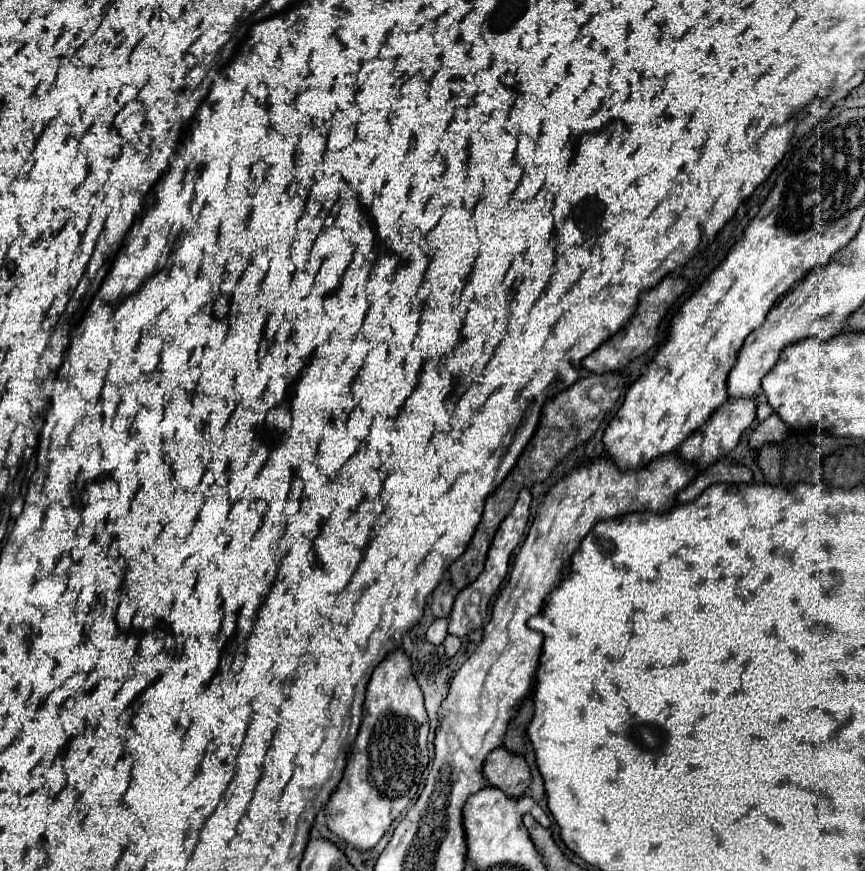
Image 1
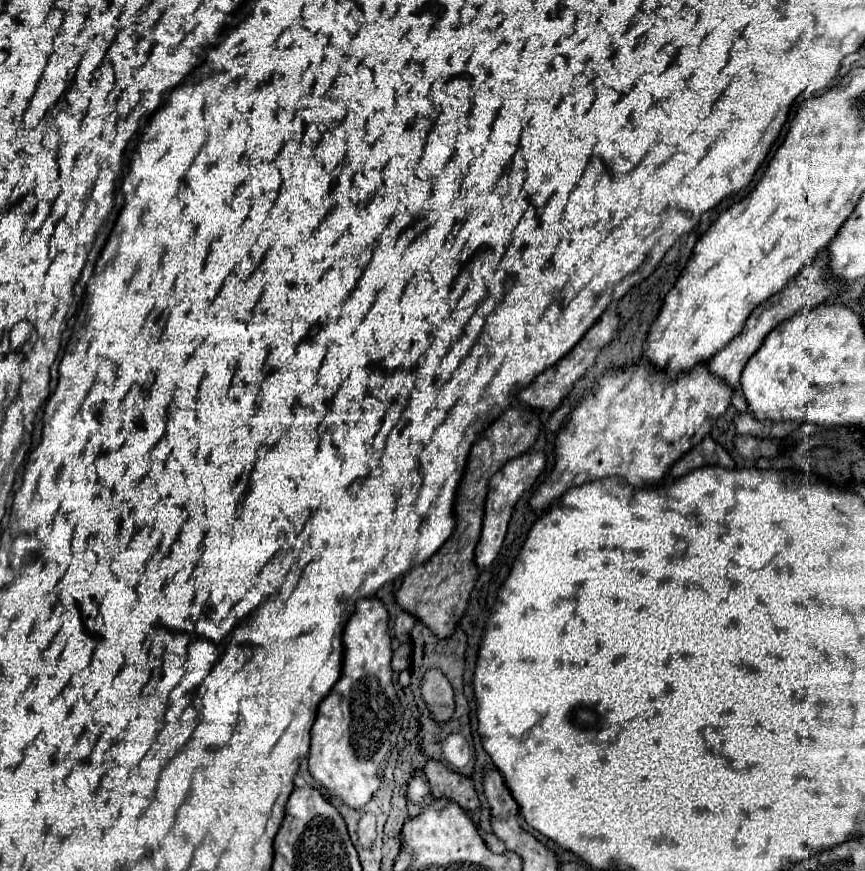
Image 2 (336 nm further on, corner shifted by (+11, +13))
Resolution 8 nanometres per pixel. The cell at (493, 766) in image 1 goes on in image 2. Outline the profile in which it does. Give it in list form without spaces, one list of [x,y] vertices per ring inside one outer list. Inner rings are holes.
[[[428,760],[424,766],[424,776],[430,782],[432,798],[448,798],[466,812],[474,812],[480,806],[472,780],[448,770],[442,762]]]

